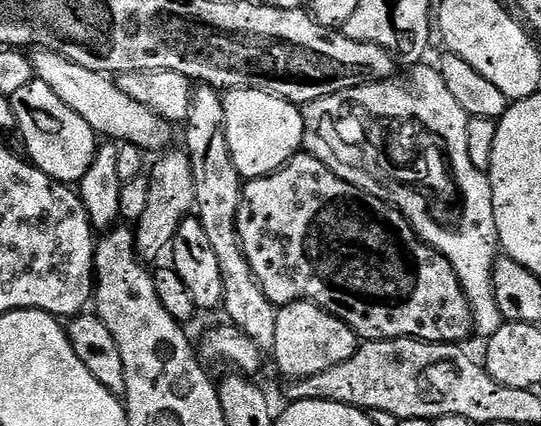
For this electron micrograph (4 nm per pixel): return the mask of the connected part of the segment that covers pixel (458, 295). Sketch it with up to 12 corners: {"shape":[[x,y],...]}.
{"shape":[[297,154],[242,188],[266,298],[364,342],[460,344],[472,307],[407,216]]}

